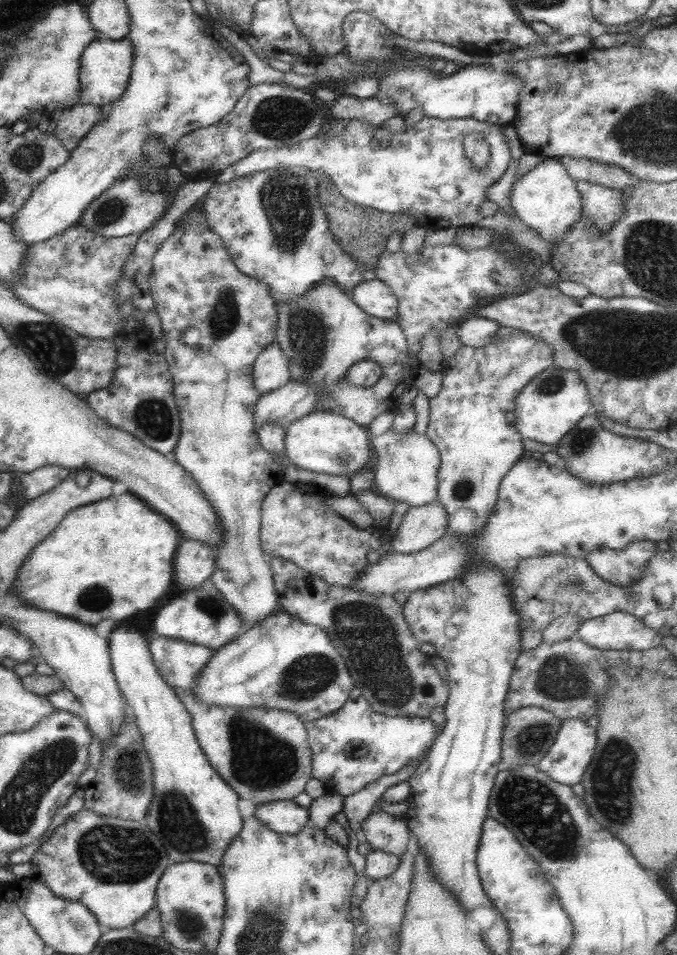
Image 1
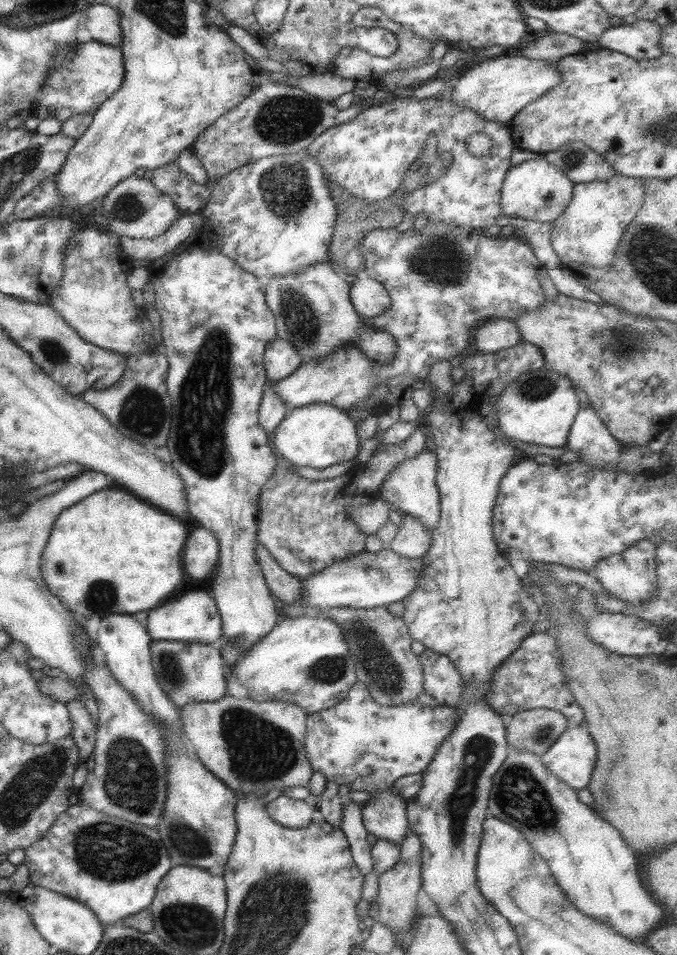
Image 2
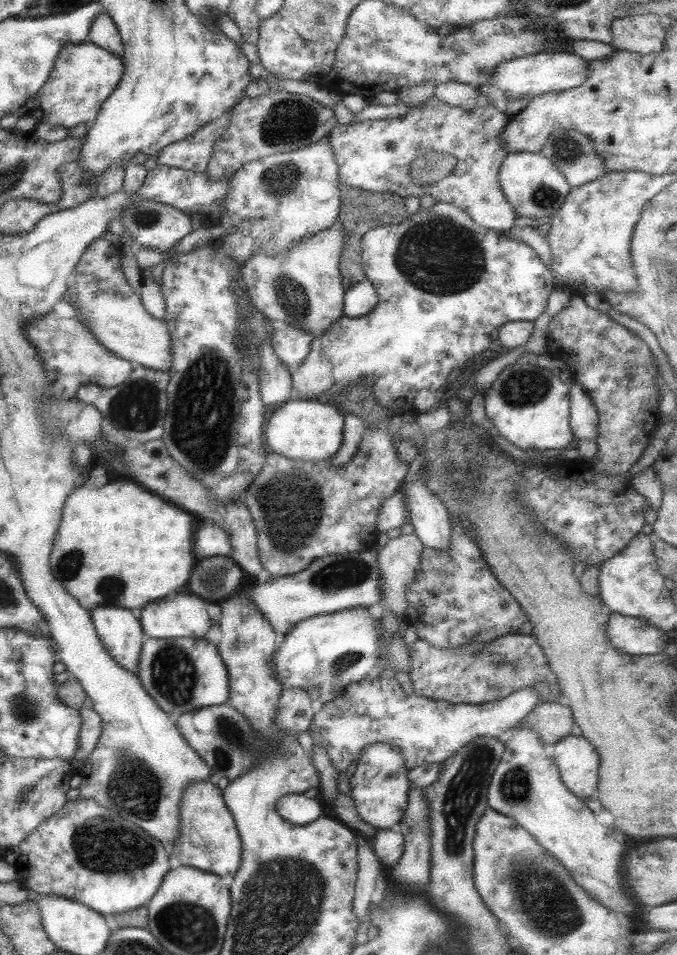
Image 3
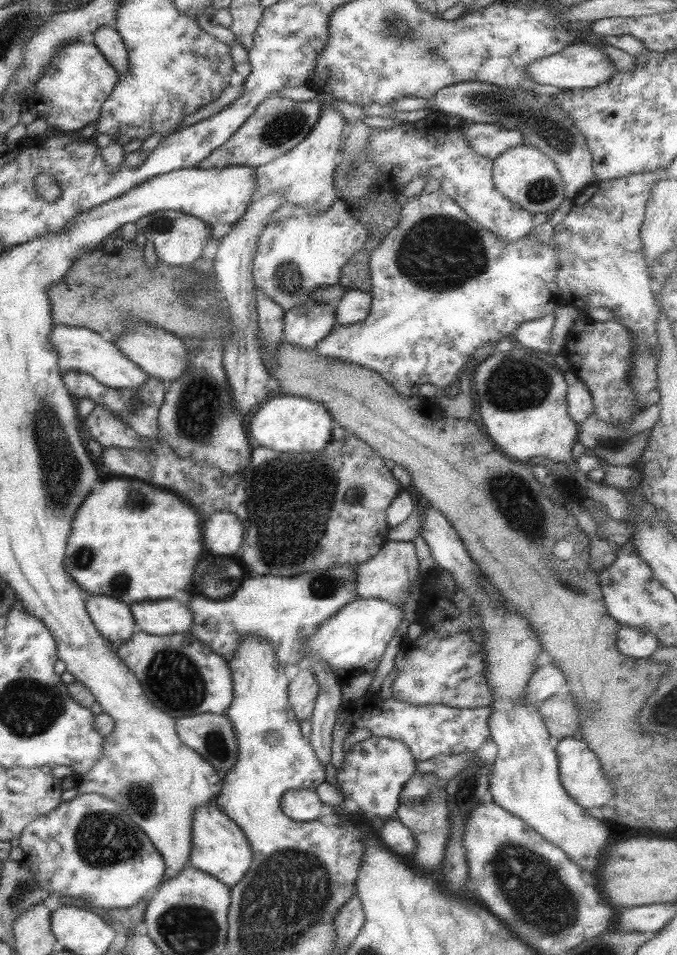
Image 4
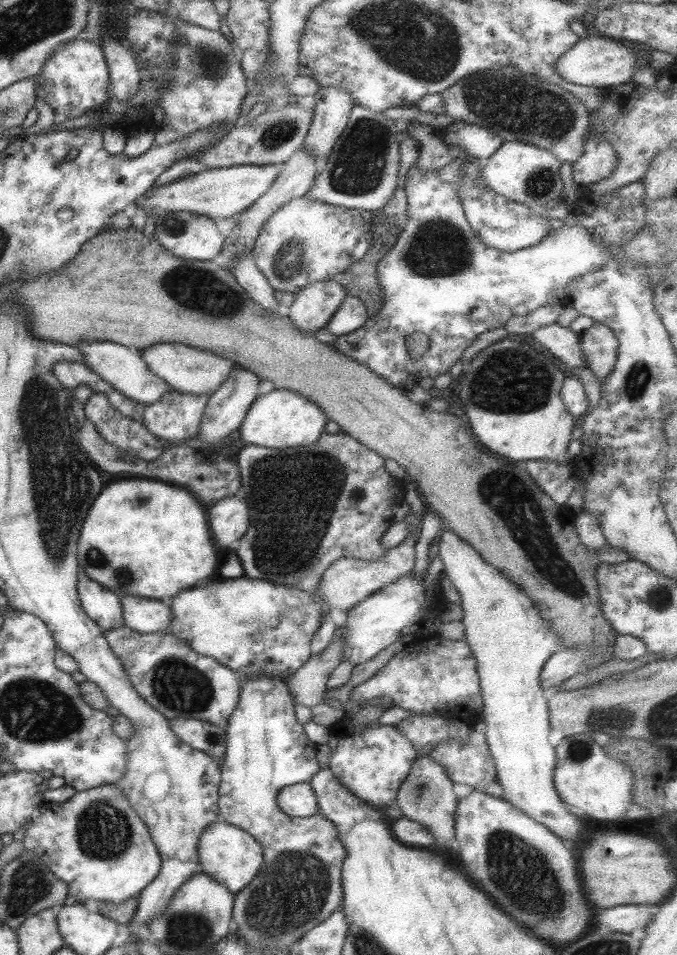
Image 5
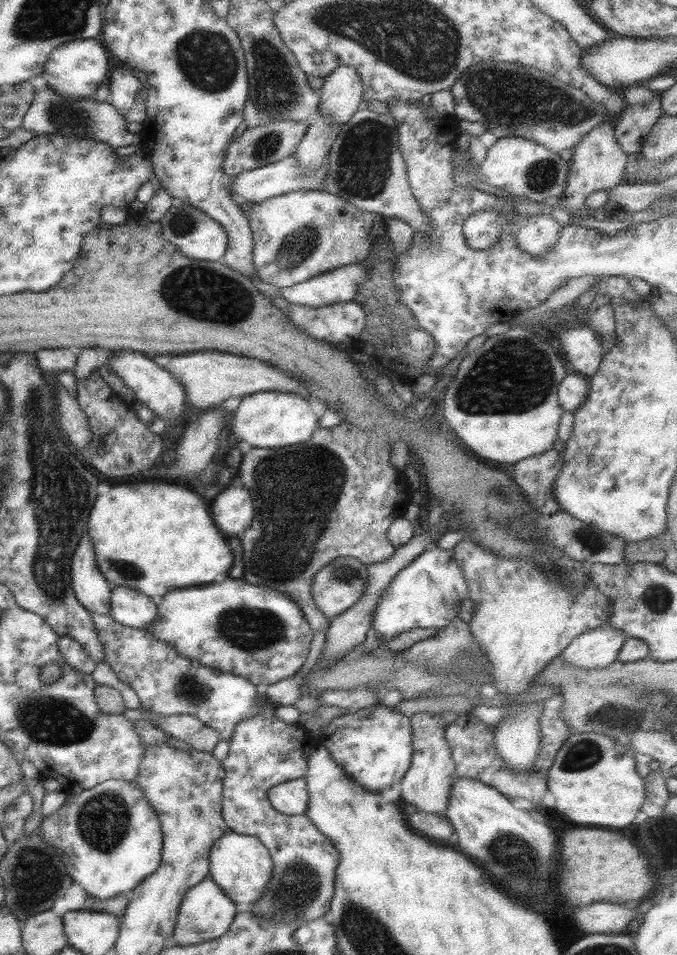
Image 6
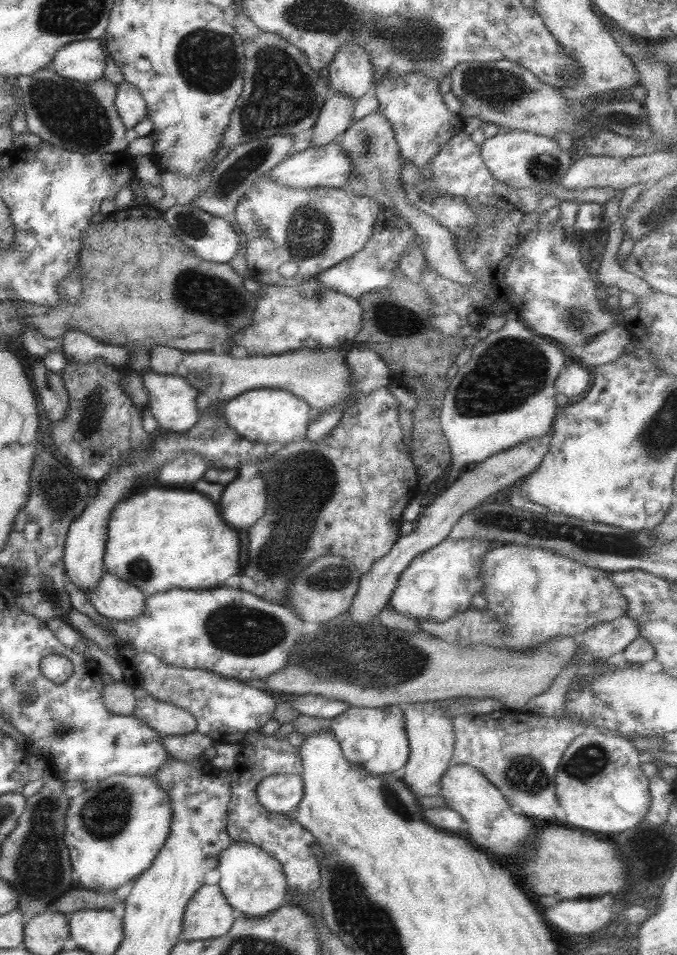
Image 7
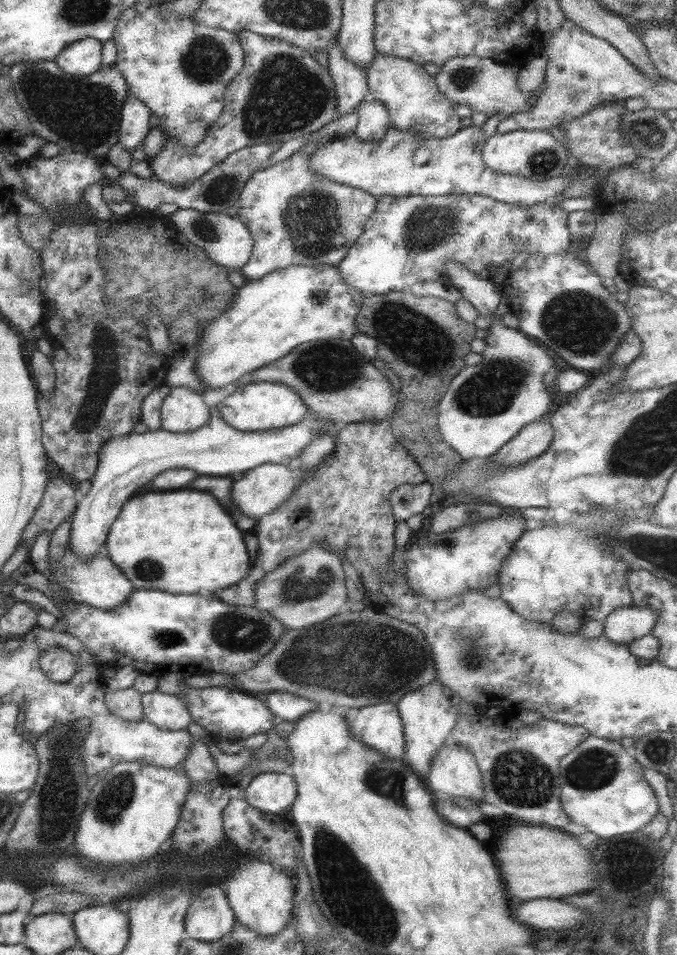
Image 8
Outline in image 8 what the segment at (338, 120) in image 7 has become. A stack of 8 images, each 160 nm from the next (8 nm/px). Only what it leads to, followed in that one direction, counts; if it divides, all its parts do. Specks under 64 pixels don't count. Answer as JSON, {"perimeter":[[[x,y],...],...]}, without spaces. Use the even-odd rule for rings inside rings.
{"perimeter":[[[334,38],[333,44],[326,50],[328,73],[334,85],[334,118],[345,116],[356,109],[368,93],[365,68],[358,68],[344,59],[339,45]]]}

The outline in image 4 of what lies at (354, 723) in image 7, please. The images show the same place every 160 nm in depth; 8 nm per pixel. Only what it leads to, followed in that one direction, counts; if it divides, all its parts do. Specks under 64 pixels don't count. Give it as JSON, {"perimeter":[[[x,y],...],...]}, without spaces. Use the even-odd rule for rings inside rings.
{"perimeter":[[[369,737],[351,745],[335,772],[339,792],[352,809],[389,820],[399,807],[399,794],[405,782],[416,772],[416,760],[406,744],[388,738]]]}

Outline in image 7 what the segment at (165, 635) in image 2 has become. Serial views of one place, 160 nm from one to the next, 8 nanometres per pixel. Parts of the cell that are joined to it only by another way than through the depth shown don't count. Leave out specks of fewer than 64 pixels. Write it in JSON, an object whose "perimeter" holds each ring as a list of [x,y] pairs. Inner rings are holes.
{"perimeter":[[[104,573],[100,582],[91,592],[85,592],[91,606],[104,618],[110,620],[133,620],[144,611],[144,594],[132,584],[117,578],[113,574]]]}

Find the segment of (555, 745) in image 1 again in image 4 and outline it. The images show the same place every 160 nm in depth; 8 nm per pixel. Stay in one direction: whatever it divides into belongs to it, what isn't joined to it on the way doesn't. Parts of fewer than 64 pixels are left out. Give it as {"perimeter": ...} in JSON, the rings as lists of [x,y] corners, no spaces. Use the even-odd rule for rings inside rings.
{"perimeter":[[[573,737],[558,739],[554,749],[557,753],[559,783],[561,788],[565,790],[565,794],[577,806],[581,806],[588,812],[595,813],[601,807],[609,805],[611,798],[613,798],[613,789],[611,789],[613,785],[603,775],[597,757],[587,748],[582,739],[576,740]]]}

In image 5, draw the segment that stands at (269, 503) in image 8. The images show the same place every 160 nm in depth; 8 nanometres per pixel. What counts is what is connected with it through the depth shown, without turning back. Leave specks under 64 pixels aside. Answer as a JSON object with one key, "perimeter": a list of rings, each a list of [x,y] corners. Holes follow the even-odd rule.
{"perimeter":[[[237,496],[222,498],[206,509],[210,538],[217,548],[231,549],[247,530],[248,506]]]}

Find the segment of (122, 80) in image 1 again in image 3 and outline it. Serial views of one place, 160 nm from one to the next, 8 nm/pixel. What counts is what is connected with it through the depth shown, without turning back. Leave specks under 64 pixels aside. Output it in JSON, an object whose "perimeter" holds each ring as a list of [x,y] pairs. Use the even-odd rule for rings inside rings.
{"perimeter":[[[85,41],[83,43],[63,45],[58,50],[47,80],[34,96],[33,110],[29,111],[29,114],[35,116],[39,123],[62,126],[66,129],[76,124],[91,122],[98,113],[100,104],[117,87],[122,72],[122,60],[96,44]]]}

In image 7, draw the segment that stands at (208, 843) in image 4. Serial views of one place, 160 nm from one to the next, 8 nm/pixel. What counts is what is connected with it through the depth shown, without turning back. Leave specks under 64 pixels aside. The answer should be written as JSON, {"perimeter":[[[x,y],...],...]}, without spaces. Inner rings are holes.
{"perimeter":[[[233,842],[219,852],[216,869],[219,871],[217,885],[223,899],[237,915],[257,918],[275,912],[279,906],[284,906],[286,884],[282,866],[264,850],[251,844]]]}

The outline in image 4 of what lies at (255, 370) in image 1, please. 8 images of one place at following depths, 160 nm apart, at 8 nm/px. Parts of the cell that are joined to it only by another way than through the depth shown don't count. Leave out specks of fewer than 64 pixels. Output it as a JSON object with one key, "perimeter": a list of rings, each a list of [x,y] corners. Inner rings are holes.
{"perimeter":[[[314,301],[284,313],[282,339],[295,349],[312,351],[331,332],[335,312],[329,306]]]}

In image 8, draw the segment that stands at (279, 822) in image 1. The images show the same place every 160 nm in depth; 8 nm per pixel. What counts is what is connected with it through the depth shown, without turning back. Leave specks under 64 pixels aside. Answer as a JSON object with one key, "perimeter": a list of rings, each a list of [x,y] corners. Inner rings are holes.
{"perimeter":[[[265,772],[249,782],[242,795],[246,804],[259,812],[283,815],[295,801],[296,785],[288,772]]]}

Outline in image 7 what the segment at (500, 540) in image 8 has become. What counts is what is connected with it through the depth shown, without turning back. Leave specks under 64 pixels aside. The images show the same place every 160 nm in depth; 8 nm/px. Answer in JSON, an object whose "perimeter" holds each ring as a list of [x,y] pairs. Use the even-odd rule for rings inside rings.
{"perimeter":[[[446,538],[433,548],[418,554],[398,576],[388,605],[401,616],[429,622],[445,622],[456,612],[467,610],[471,607],[471,596],[479,594],[482,589],[479,566],[481,557],[489,548],[488,542],[489,540],[480,541],[475,538]]]}

